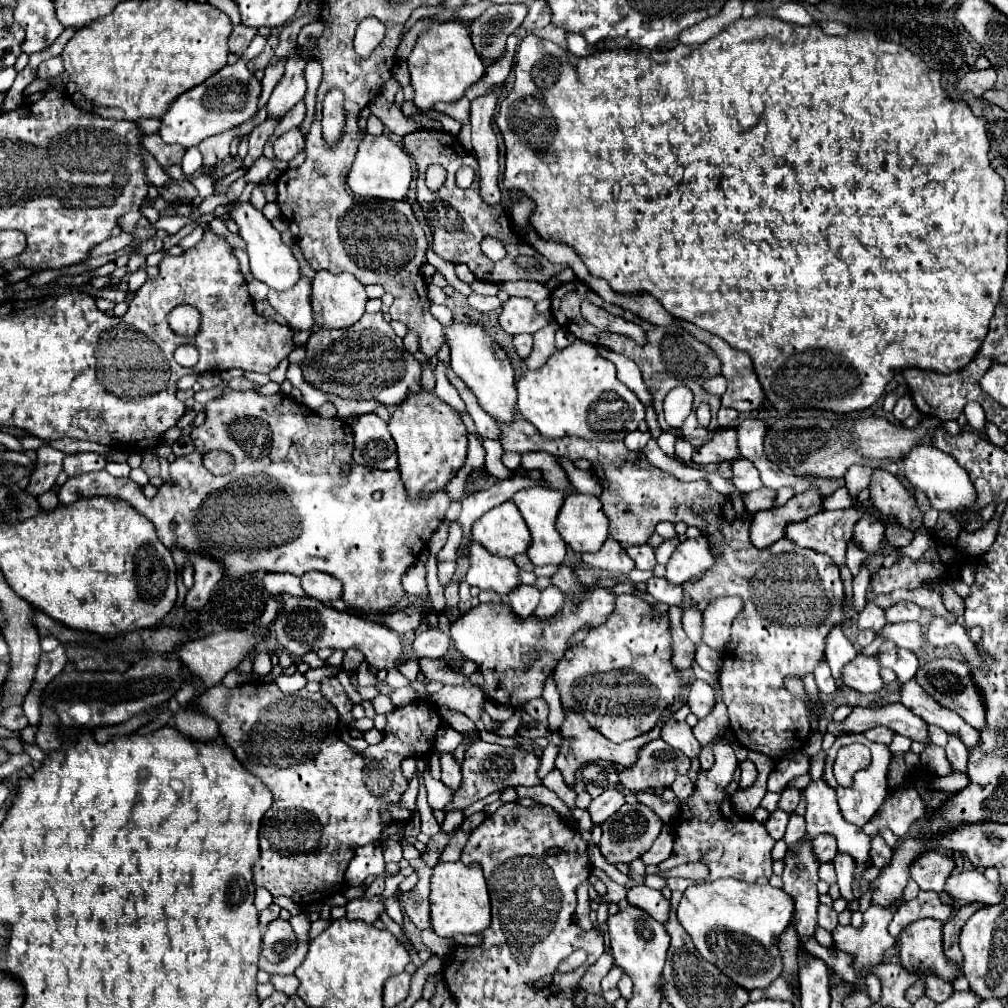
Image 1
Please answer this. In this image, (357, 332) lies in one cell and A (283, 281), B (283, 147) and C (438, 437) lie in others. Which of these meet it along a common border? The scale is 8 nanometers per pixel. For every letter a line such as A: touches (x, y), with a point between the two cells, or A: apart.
A: apart
B: apart
C: touches (408, 396)

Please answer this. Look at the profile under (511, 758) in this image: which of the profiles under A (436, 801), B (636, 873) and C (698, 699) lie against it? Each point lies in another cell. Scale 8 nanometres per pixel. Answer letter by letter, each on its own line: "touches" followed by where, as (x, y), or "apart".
A: touches (448, 802)
B: apart
C: apart

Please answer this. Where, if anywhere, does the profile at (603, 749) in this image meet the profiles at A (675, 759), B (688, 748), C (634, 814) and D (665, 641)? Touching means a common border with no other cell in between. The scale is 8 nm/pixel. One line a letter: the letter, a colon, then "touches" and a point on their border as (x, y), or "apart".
A: touches (640, 750)
B: touches (661, 727)
C: apart
D: touches (604, 735)

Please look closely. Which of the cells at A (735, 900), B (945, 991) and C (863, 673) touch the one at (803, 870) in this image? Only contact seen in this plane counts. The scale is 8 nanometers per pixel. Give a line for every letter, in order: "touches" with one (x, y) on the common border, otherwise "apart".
A: touches (793, 902)
B: apart
C: apart

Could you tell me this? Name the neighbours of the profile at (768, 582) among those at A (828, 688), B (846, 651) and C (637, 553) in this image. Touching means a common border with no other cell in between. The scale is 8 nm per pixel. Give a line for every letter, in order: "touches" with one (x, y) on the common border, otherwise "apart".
A: touches (817, 665)
B: touches (826, 638)
C: touches (636, 545)

